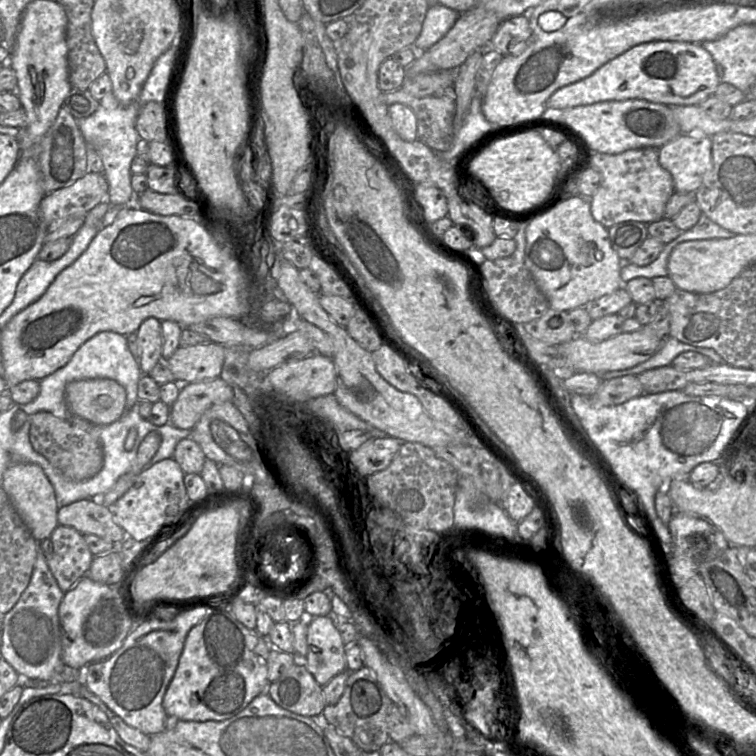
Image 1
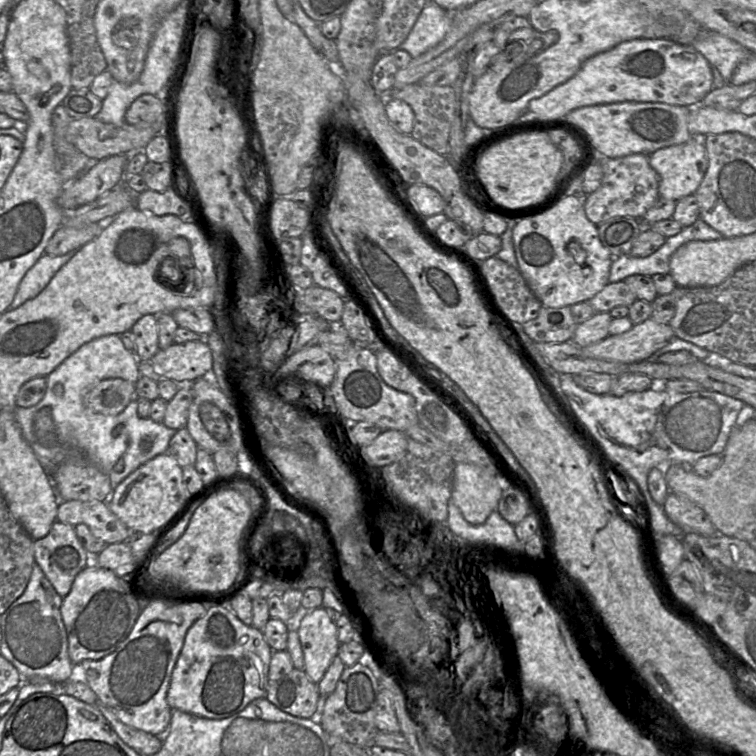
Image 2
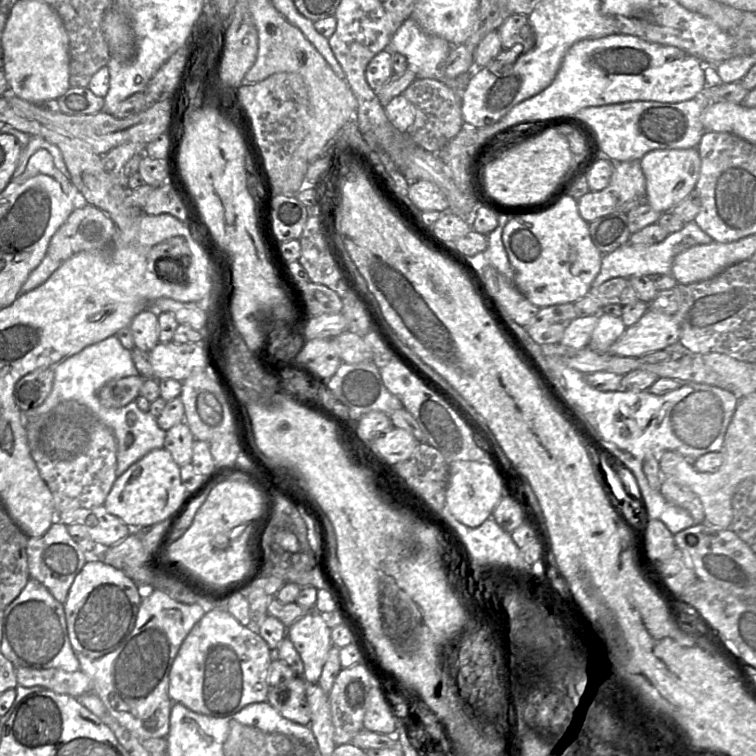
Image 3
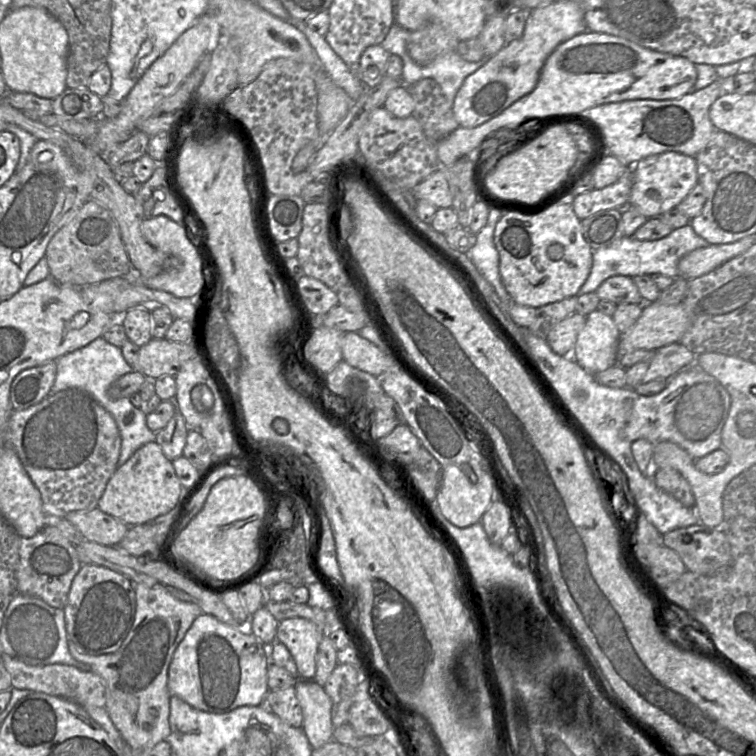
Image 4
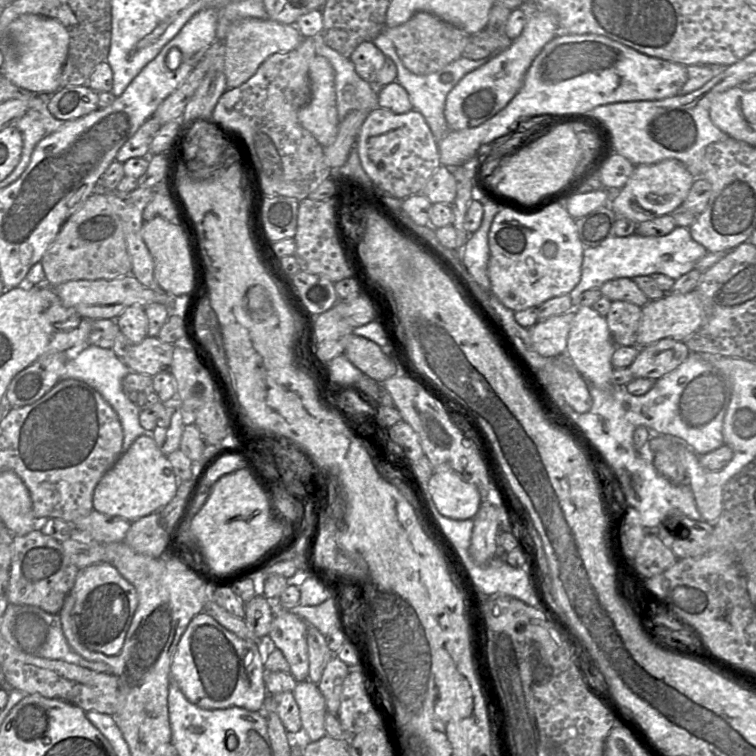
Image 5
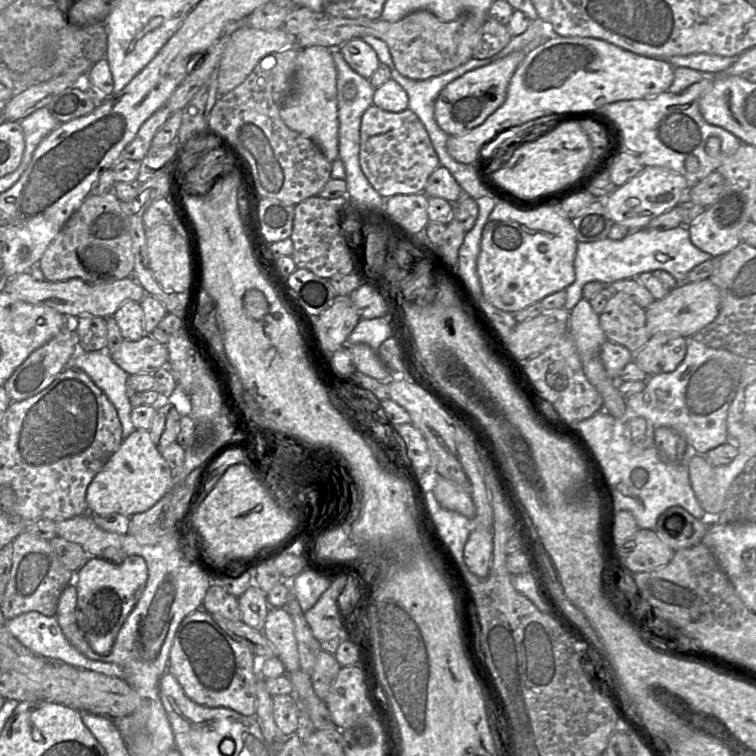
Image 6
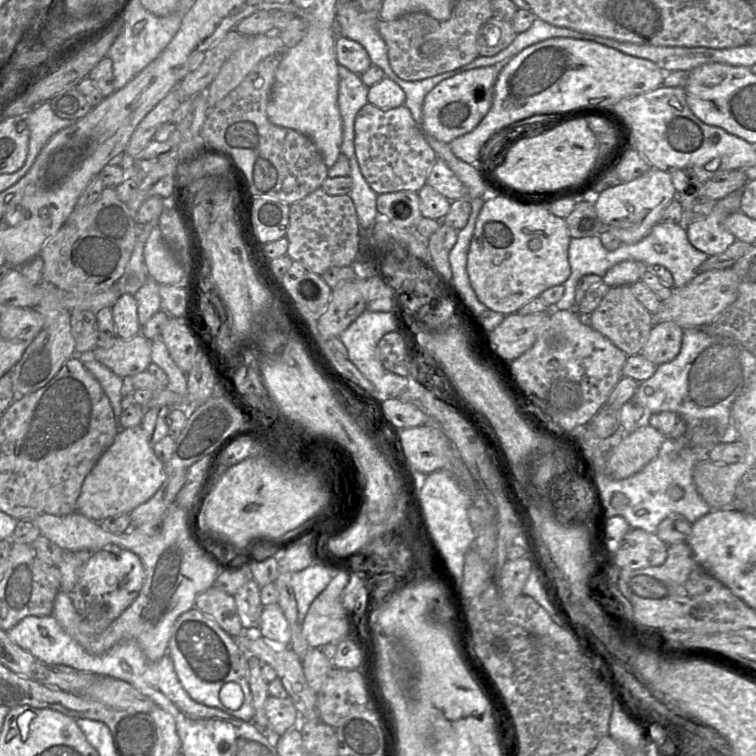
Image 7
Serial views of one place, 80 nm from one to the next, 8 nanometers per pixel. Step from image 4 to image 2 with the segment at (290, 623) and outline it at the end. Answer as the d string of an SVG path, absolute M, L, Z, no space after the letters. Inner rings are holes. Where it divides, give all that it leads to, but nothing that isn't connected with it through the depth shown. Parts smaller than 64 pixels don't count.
M315 608L303 617L298 628L304 657L304 671L318 684L337 656L340 643L337 626L327 615L326 608Z

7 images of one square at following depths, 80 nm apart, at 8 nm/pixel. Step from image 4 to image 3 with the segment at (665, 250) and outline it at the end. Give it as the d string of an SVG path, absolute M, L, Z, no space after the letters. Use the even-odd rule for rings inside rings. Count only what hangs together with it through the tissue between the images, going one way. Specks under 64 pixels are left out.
M695 222L686 223L683 229L669 234L662 242L653 245L633 245L628 242L613 252L603 254L601 269L592 283L592 287L598 288L604 282L617 277L628 279L632 276L650 276L653 274L671 275L672 263L676 255L692 246L712 242L714 242L713 239Z

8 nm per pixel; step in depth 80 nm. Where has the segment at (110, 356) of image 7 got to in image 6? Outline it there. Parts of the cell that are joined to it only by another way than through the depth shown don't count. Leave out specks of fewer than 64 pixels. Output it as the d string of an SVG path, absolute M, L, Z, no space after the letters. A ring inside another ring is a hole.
M150 334L140 340L124 340L116 351L110 351L112 360L129 375L152 374L167 366L168 350L165 344L155 340Z

